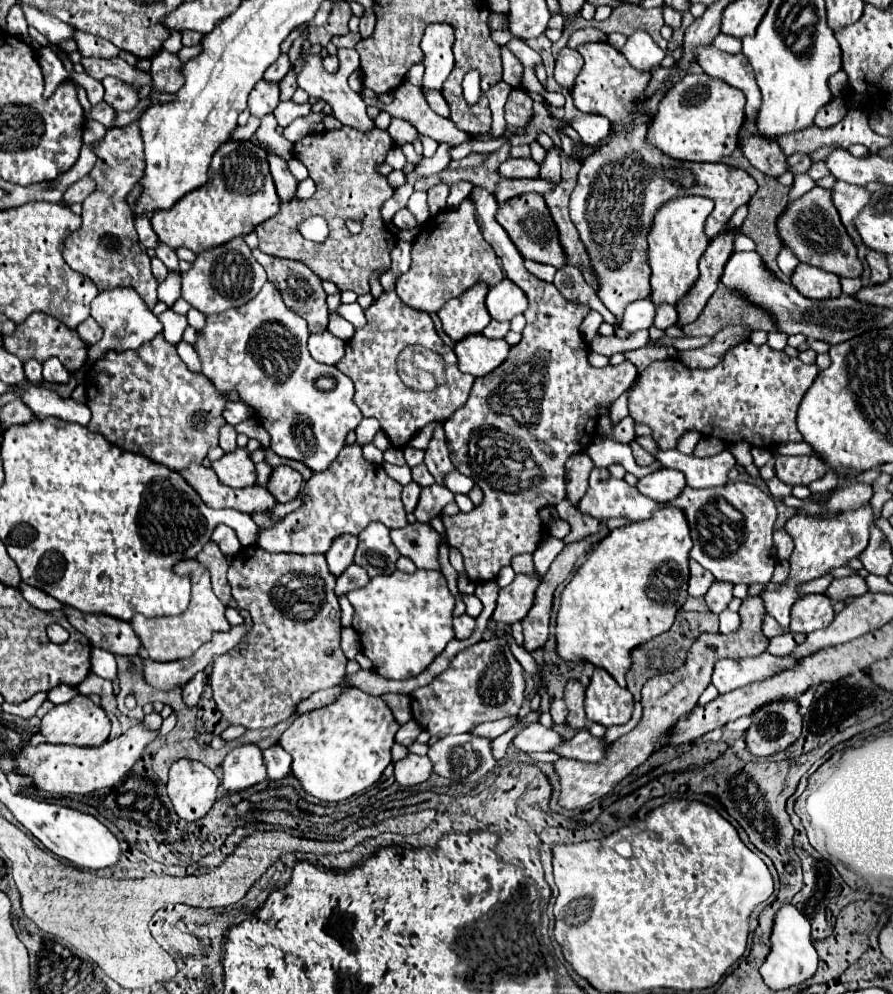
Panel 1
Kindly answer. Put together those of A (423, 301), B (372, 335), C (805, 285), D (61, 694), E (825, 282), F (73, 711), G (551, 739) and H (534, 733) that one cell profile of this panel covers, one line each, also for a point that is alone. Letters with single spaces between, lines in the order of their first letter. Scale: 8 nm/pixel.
A
B
C E
D
F
G H

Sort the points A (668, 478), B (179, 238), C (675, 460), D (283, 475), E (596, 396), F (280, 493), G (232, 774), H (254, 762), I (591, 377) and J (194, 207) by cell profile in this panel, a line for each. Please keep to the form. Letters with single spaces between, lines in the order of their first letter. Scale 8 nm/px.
A
B J
C
D F
E I
G H

